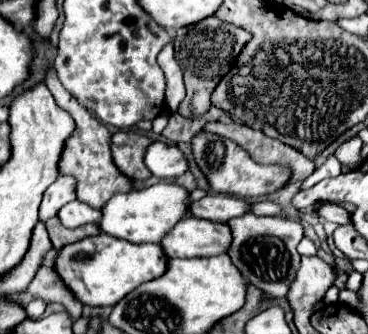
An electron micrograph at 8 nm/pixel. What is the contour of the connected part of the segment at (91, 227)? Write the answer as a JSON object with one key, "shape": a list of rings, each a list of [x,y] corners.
{"shape":[[[52,218],[46,222],[46,230],[50,234],[50,240],[52,240],[52,246],[56,250],[60,250],[62,246],[66,244],[72,244],[72,242],[78,242],[82,238],[88,238],[88,236],[96,236],[100,234],[100,228],[98,224],[84,224],[80,228],[66,228],[58,218]]]}

